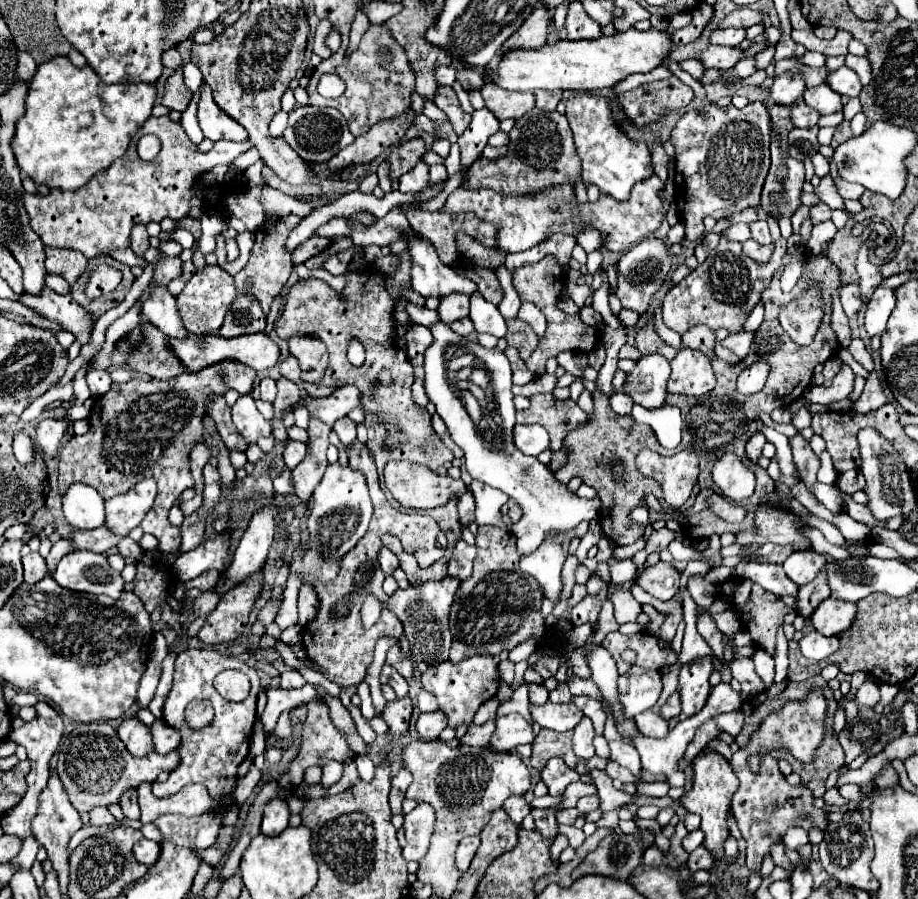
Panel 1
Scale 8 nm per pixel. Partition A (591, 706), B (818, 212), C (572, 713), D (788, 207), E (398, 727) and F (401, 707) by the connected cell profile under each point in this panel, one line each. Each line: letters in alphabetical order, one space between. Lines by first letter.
A
B
C
D
E F

